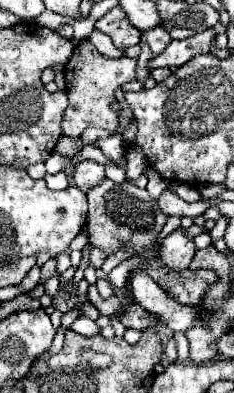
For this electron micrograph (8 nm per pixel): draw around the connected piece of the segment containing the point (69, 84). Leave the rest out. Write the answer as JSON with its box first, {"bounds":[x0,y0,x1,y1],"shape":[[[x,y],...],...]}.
{"bounds":[62,41,136,137],"shape":[[[82,41],[70,61],[64,69],[66,75],[66,93],[70,97],[70,105],[64,113],[62,131],[68,137],[80,137],[84,129],[88,127],[100,127],[108,133],[118,131],[118,115],[110,109],[110,103],[114,101],[114,91],[124,85],[126,81],[136,79],[136,59],[120,57],[120,59],[108,59],[90,41]]]}

